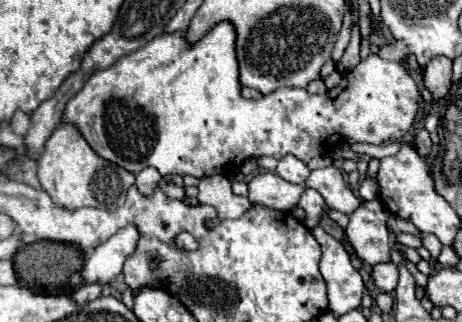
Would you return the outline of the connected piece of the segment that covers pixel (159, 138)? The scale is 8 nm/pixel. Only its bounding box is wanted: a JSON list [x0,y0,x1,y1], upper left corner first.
[63,22,419,178]

